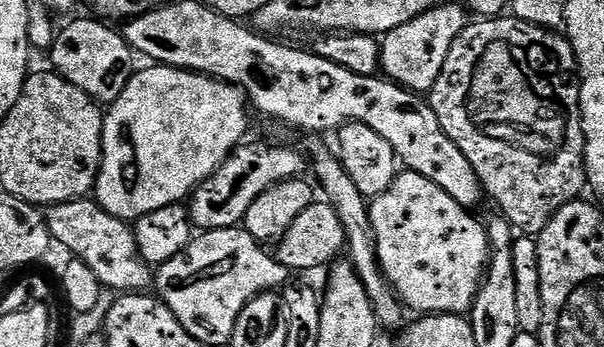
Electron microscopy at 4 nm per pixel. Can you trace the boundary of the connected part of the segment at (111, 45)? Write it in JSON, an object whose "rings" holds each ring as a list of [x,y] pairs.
{"rings":[[[101,19],[74,20],[66,29],[59,31],[54,38],[54,44],[48,51],[53,71],[63,76],[72,86],[80,86],[84,94],[98,101],[99,105],[109,106],[128,86],[131,76],[136,71],[136,53],[121,31],[118,32],[109,23]]]}

